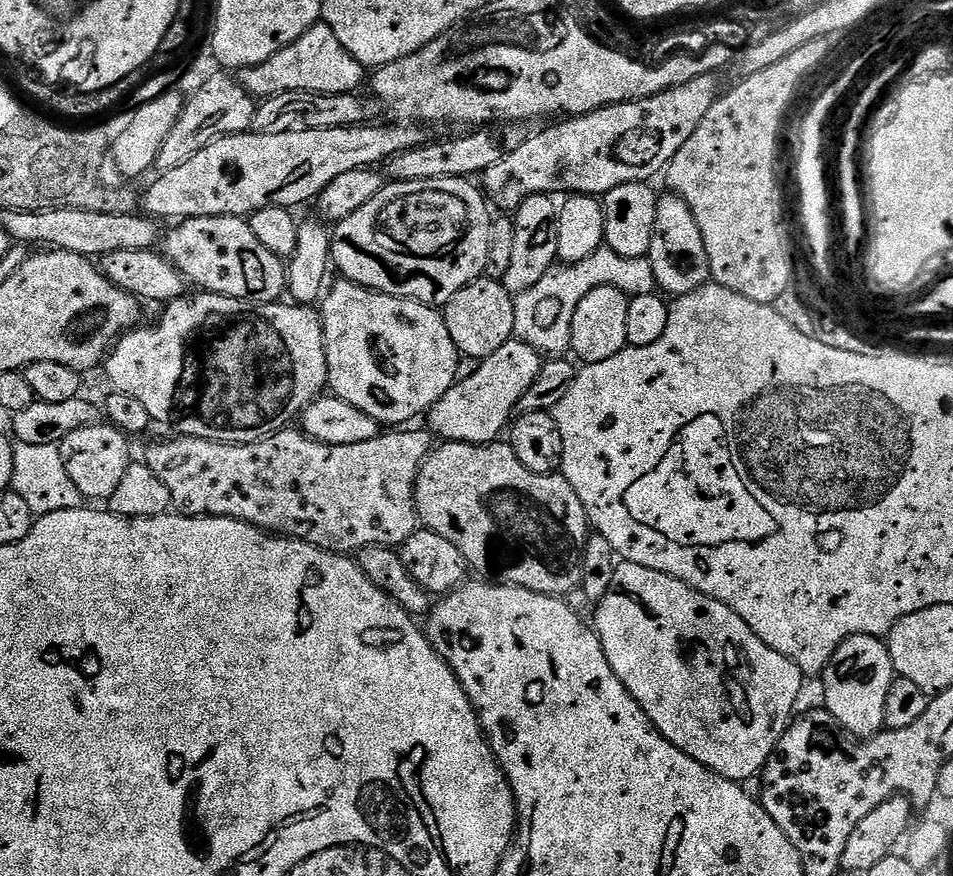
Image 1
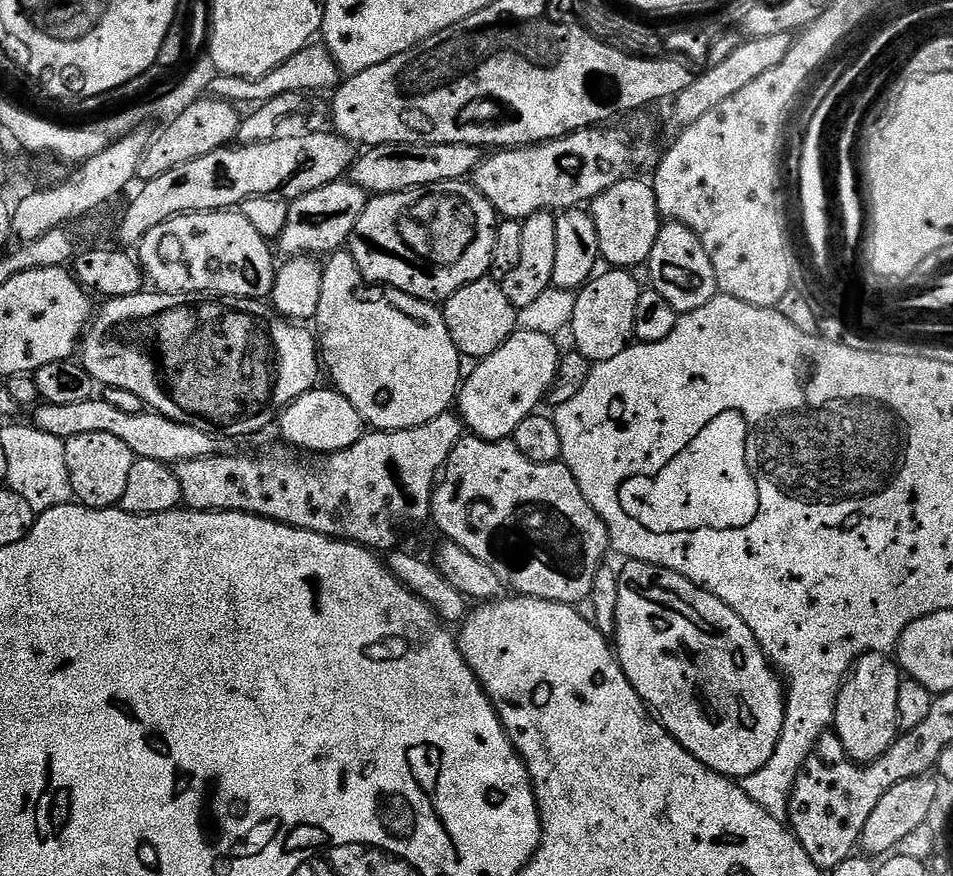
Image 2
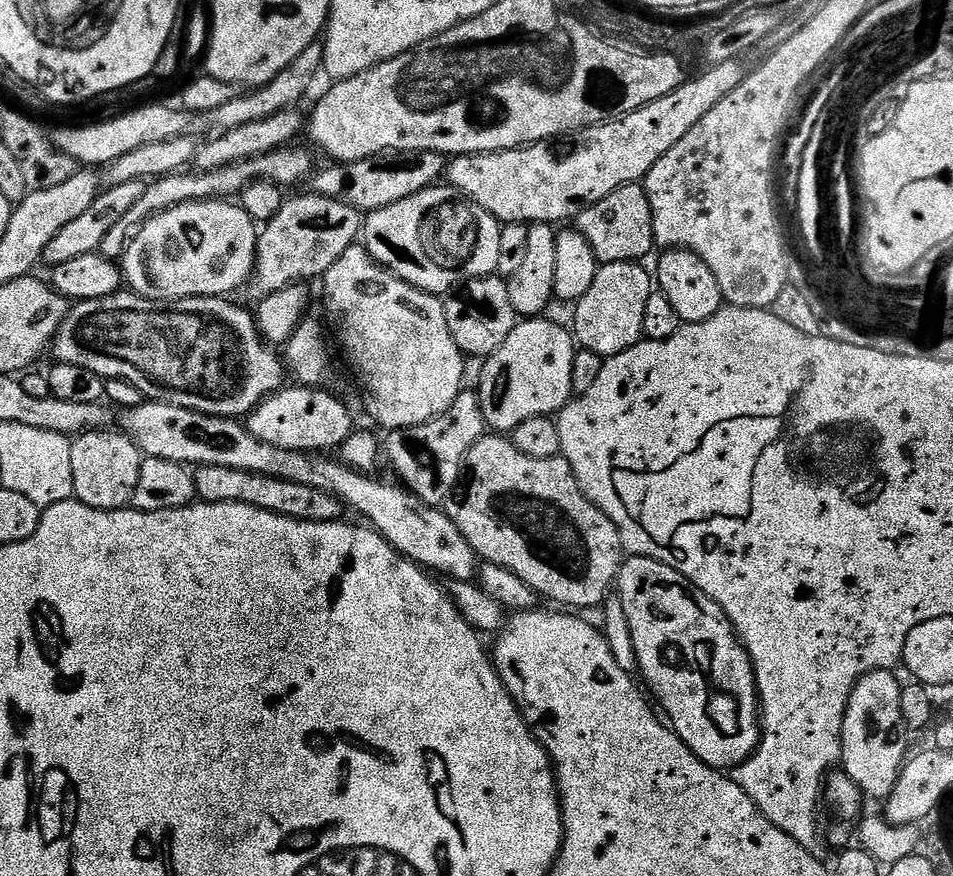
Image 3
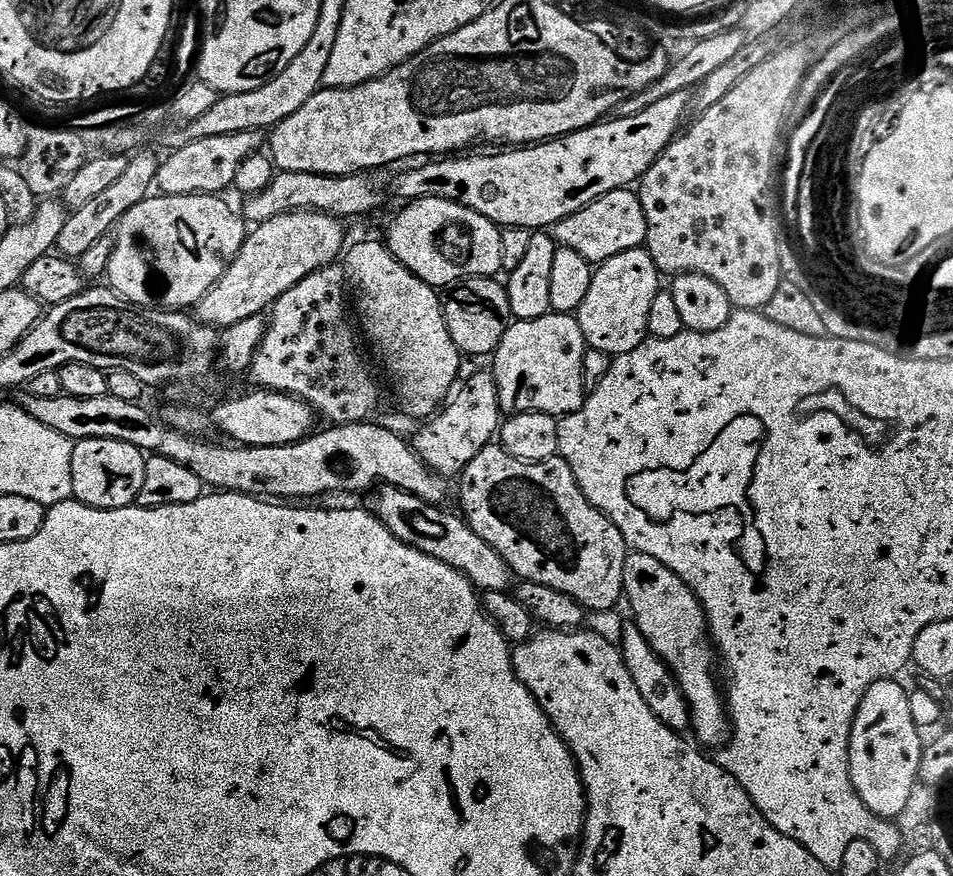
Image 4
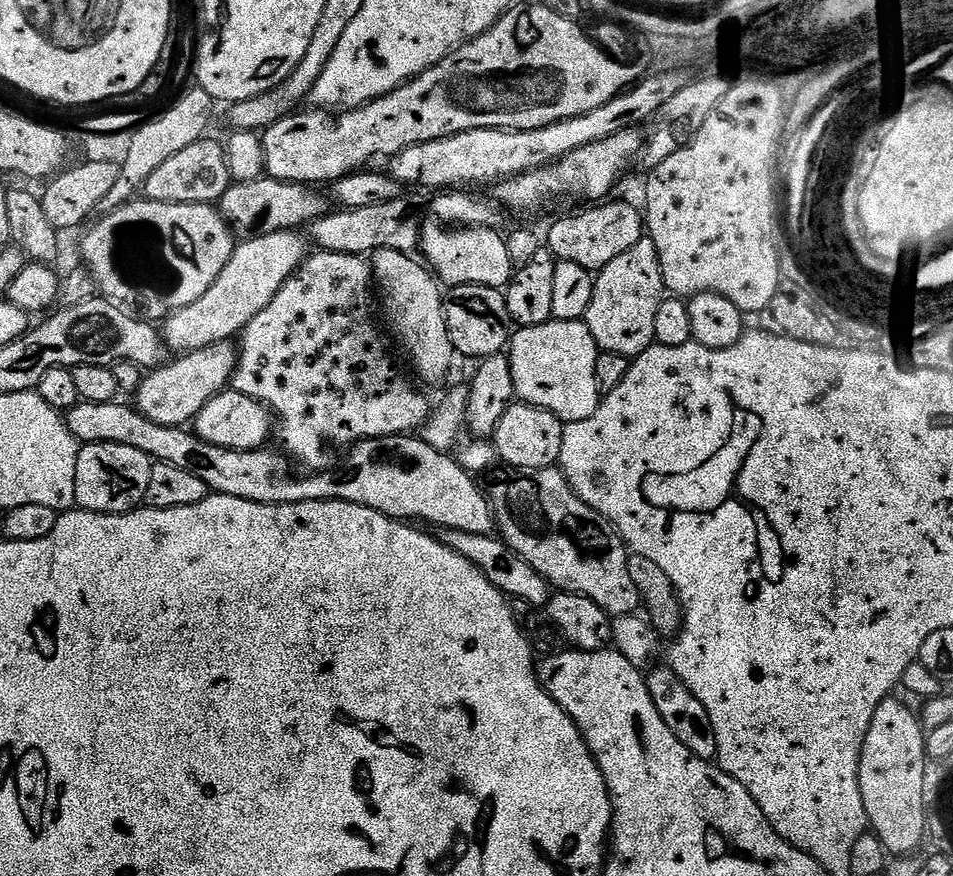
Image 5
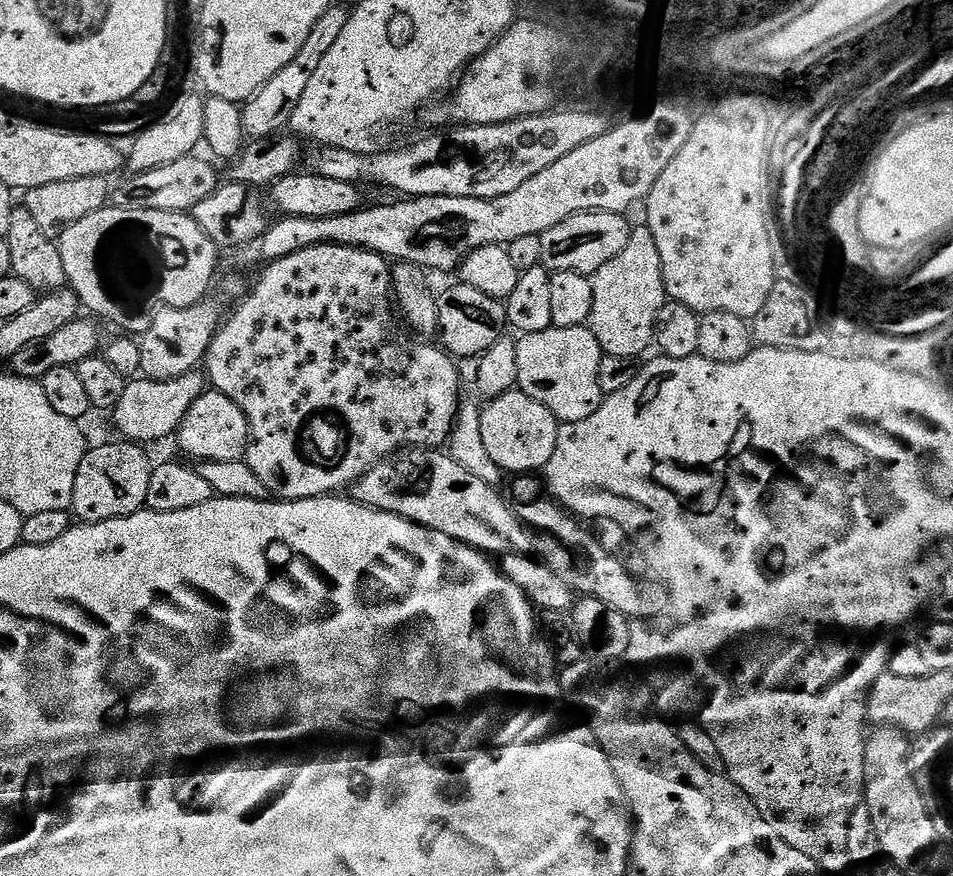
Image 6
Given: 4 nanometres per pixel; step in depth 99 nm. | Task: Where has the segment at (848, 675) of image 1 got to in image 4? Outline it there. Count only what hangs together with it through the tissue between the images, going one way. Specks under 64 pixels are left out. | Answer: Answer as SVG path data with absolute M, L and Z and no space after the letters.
M899 679L879 680L870 686L862 706L852 723L850 734L850 778L854 782L854 790L858 790L858 798L866 802L866 806L875 816L883 820L895 821L910 802L918 781L920 780L920 763L924 757L926 740L923 740L922 730L914 722L914 714L910 714L910 692L900 685Z

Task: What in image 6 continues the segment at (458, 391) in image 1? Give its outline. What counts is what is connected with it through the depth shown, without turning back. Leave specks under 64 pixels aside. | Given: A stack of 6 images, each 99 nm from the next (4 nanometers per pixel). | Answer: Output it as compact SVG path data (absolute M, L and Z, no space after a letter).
M547 328L521 335L518 346L518 388L534 402L542 402L557 420L573 424L598 410L602 393L598 386L598 362L602 355L591 328Z

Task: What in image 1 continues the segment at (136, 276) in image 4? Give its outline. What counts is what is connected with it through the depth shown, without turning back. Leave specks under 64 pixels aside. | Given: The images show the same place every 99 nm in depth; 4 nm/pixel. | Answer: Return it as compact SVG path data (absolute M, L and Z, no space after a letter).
M194 216L169 228L162 240L163 255L189 285L197 284L197 289L217 292L237 302L249 300L252 306L274 304L285 295L285 261L254 238L252 225L245 217Z

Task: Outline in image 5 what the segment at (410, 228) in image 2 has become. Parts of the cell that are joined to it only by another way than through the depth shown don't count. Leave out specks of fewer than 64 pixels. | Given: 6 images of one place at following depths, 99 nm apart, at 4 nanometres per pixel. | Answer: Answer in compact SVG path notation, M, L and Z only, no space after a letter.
M439 222L428 223L420 229L419 251L424 252L427 267L445 285L485 284L487 288L507 289L514 269L510 254L506 254L506 239L503 235L499 236L501 233L497 229L451 228Z

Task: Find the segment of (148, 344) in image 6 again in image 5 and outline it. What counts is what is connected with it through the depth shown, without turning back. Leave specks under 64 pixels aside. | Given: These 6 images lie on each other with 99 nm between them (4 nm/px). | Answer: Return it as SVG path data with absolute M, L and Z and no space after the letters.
M293 230L239 241L233 247L230 262L222 266L222 274L218 274L214 286L210 286L210 290L206 290L198 302L172 312L163 321L162 335L167 351L183 354L239 337L244 327L256 315L262 314L270 302L274 302L274 294L282 290L282 286L300 269L309 255L310 249L304 245L300 235L299 231Z

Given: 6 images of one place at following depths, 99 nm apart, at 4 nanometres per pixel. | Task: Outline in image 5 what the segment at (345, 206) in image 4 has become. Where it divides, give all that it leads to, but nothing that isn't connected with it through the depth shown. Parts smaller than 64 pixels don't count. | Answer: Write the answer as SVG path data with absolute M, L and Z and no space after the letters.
M265 174L254 182L229 183L226 194L218 202L220 217L237 241L253 240L275 232L290 232L310 226L318 218L328 215L330 200L323 191L307 184L274 180Z

